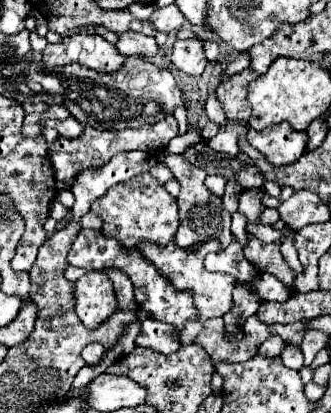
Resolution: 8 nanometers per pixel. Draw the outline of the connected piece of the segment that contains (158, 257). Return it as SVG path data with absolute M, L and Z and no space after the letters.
M205 241L201 243L195 251L189 249L177 249L173 243L169 243L165 249L153 249L153 245L141 245L141 253L143 257L177 289L177 291L187 291L193 295L193 303L197 309L197 319L189 319L183 327L183 345L189 345L197 339L203 323L211 317L223 317L231 307L233 307L233 299L231 293L235 289L235 277L225 275L225 273L211 273L205 269L203 259L209 251L217 251L219 243L217 241Z

